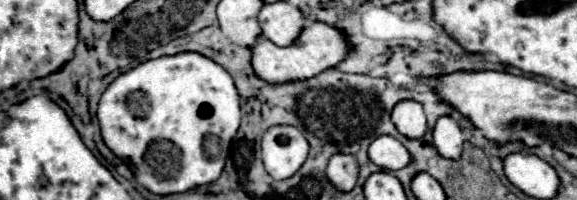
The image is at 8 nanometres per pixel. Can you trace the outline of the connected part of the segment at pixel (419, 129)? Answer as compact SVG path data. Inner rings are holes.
M402 100L396 104L392 110L392 122L406 138L422 138L426 132L426 114L416 100Z

